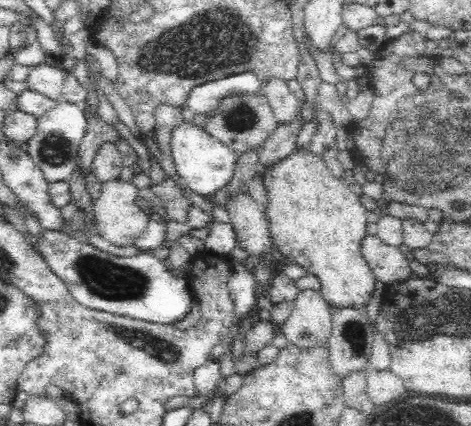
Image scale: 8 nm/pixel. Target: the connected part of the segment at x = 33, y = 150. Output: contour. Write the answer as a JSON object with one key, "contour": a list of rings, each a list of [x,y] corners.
{"contour":[[[59,99],[51,110],[36,117],[36,134],[27,145],[28,154],[35,167],[43,174],[45,183],[69,180],[77,164],[77,152],[90,124],[87,113],[77,103]]]}

